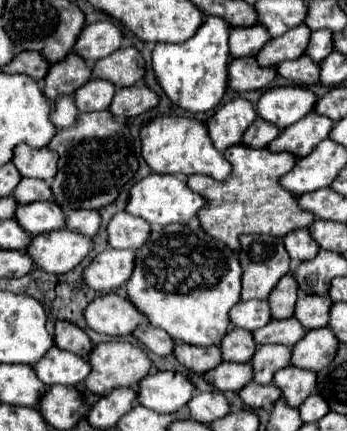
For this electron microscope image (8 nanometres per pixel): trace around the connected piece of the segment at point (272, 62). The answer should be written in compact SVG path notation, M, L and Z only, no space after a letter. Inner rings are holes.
M300 24L300 26L292 28L292 30L288 30L284 36L268 40L262 46L262 50L258 52L256 62L260 66L278 66L278 62L300 58L302 50L306 48L308 38L310 38L310 30L304 24ZM298 46L302 50L298 50Z

